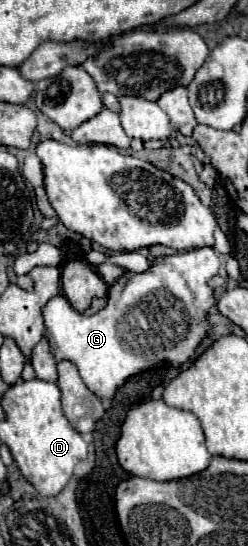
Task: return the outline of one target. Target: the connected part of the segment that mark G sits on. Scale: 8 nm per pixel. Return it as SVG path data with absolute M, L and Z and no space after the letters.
M197 247L197 249L185 251L183 255L153 259L151 269L147 273L127 273L113 287L109 287L107 305L95 315L77 313L63 295L53 297L43 309L43 319L47 327L45 335L51 339L55 347L55 359L73 361L85 385L105 401L113 399L115 389L123 385L125 379L131 375L137 375L149 367L161 365L163 361L171 365L185 363L193 355L195 347L201 343L203 335L209 329L205 315L209 307L215 305L215 297L207 281L217 273L219 273L219 257L213 251L213 247Z

